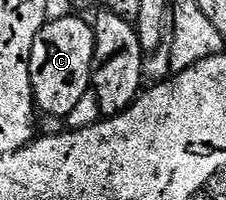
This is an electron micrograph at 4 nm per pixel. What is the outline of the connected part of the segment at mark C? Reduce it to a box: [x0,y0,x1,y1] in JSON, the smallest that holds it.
[30,16,94,120]

